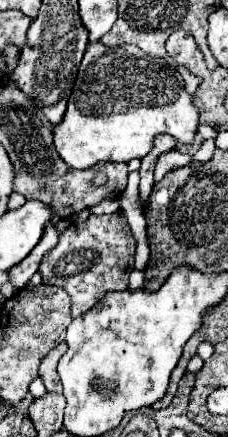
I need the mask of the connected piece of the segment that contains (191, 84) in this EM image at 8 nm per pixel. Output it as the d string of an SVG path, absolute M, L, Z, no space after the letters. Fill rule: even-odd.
M174 64L174 68L184 76L184 82L186 82L186 90L192 94L192 92L196 92L196 88L198 88L198 84L200 84L200 78L198 76L194 76L194 74L190 74L184 66L180 66L180 64Z

